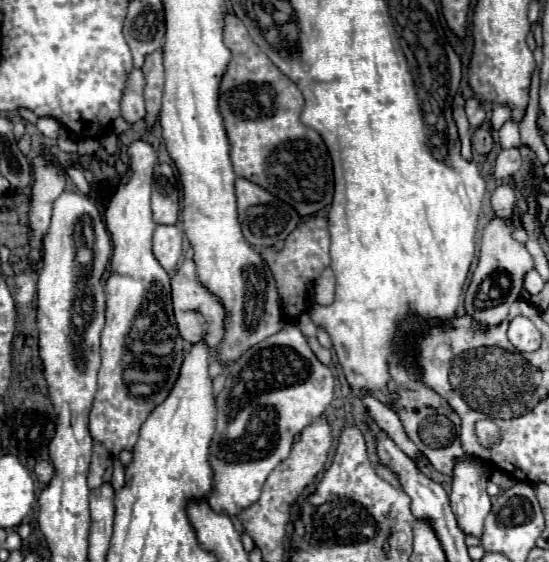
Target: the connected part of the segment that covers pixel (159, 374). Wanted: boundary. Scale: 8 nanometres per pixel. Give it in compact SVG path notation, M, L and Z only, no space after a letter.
M136 140L128 146L128 170L122 176L118 190L114 192L104 220L110 232L114 252L110 260L110 278L106 282L106 326L102 330L102 368L98 372L98 392L94 396L90 412L90 434L94 440L102 442L112 456L118 456L120 450L132 450L138 440L138 430L152 412L172 390L172 384L178 378L180 362L184 356L184 340L178 334L172 300L170 300L170 278L168 272L158 264L152 254L152 232L156 228L150 208L150 188L152 172L158 164L158 150L146 140Z

